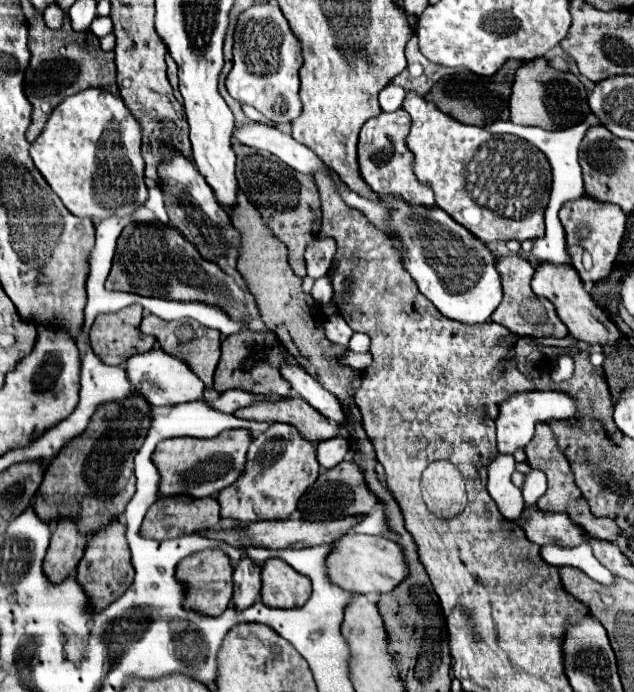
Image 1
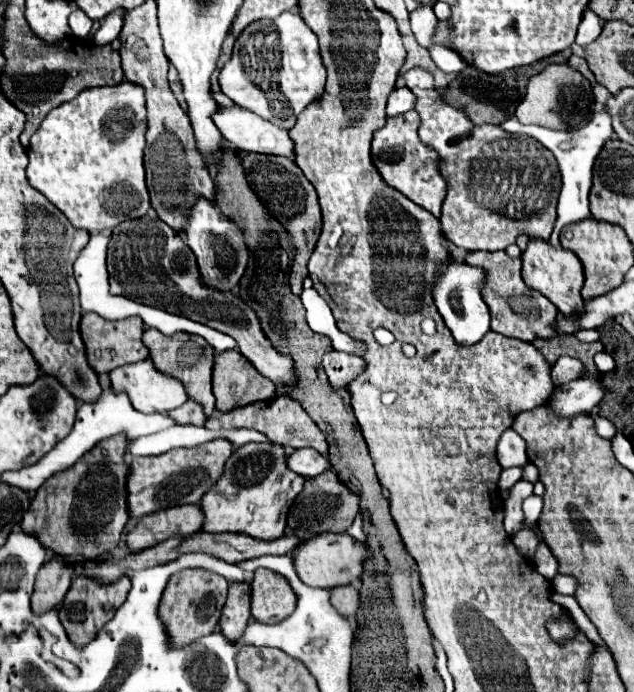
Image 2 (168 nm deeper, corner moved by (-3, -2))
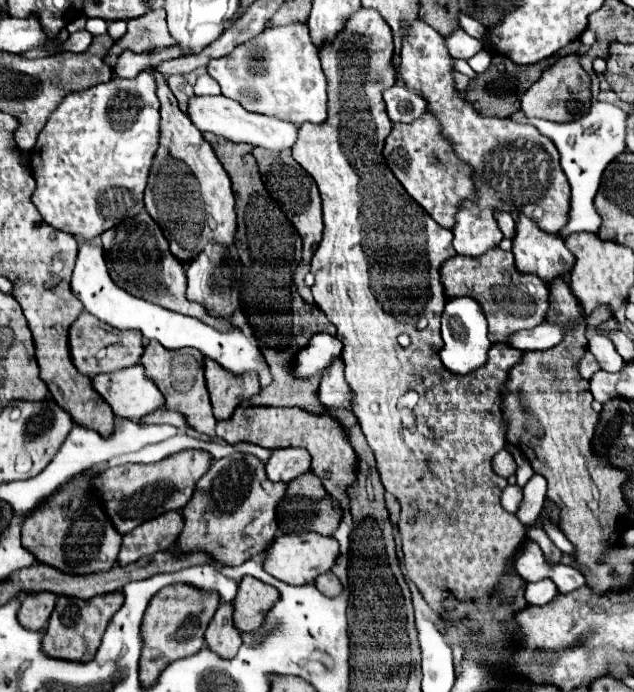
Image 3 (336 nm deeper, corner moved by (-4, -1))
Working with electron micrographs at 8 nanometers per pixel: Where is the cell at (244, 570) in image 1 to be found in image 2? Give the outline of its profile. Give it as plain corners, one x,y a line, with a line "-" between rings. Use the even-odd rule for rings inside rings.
231,583
229,585
229,595
221,611
219,627
223,631
225,639
239,639
243,635
249,619
251,619
251,587
249,583

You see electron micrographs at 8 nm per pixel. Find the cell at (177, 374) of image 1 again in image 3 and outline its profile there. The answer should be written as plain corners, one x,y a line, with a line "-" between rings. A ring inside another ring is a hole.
142,364
112,374
98,374
92,378
92,386
112,406
112,412
122,418
140,420
152,410
164,408
164,396
146,376

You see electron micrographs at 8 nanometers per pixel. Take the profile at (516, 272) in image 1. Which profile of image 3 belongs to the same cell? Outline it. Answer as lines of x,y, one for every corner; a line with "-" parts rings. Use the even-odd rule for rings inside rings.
492,248
478,258
458,254
446,260
440,272
442,272
446,298
472,296
484,306
484,312
488,318
488,338
492,344
506,342
514,332
524,328
526,330
534,328
546,320
546,312
550,304
548,286
544,286
544,282
540,282
540,278
532,274
520,274
514,266
514,256
510,252

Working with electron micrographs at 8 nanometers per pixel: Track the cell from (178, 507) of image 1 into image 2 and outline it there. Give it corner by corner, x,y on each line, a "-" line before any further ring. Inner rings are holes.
179,505
163,509
139,519
137,527
127,533
127,547
137,553
155,543
161,543
173,535
191,535
203,525
203,513
199,505

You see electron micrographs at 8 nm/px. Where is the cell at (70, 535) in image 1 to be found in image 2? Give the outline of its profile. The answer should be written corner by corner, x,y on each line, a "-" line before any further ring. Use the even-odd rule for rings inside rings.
59,557
57,561
49,561
41,567
35,579
35,591
31,595
31,609
35,615
43,615
63,603
73,573
75,573
73,565
61,561

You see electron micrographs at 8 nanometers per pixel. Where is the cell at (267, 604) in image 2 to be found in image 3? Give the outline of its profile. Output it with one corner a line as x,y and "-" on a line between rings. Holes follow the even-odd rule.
244,576
234,598
234,622
242,632
254,632
280,600
280,592
254,576

